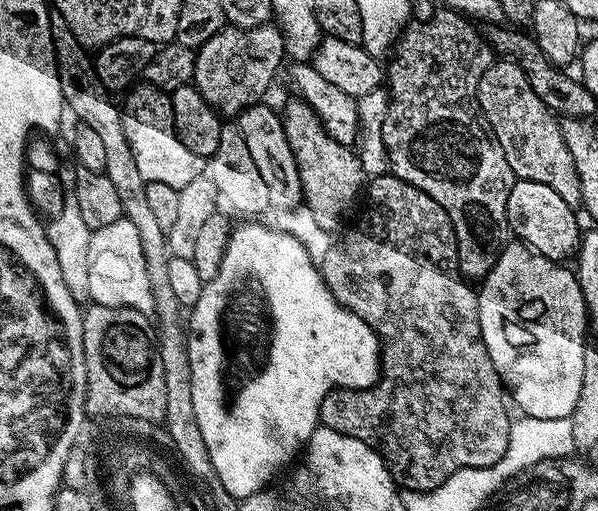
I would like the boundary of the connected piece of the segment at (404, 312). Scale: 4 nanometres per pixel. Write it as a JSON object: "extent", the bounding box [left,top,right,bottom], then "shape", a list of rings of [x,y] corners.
{"extent":[319,174,513,492],"shape":[[[390,174],[372,175],[365,184],[365,200],[367,196],[367,213],[359,220],[359,225],[352,232],[347,232],[343,240],[336,239],[331,249],[325,256],[321,265],[323,280],[327,289],[337,298],[337,302],[348,308],[357,318],[364,320],[369,327],[375,329],[381,341],[381,376],[376,385],[368,389],[332,389],[322,399],[319,411],[320,423],[329,429],[337,430],[338,433],[347,437],[357,438],[365,442],[371,449],[377,450],[378,454],[386,462],[391,476],[396,485],[407,492],[431,492],[445,478],[449,478],[457,470],[462,468],[491,468],[501,458],[505,458],[505,450],[509,450],[509,430],[513,423],[512,417],[507,417],[507,408],[503,405],[505,389],[500,380],[497,370],[493,366],[493,358],[489,358],[489,350],[485,350],[485,342],[481,334],[481,322],[479,321],[479,297],[476,289],[470,288],[468,281],[459,270],[459,251],[455,241],[455,228],[449,222],[449,214],[429,198],[417,186],[409,186],[401,178]]]}

